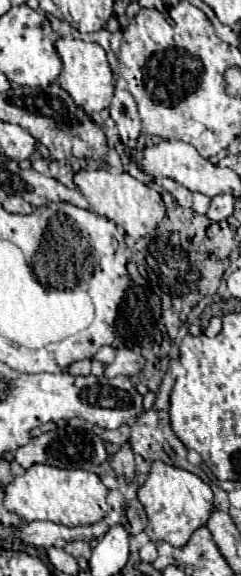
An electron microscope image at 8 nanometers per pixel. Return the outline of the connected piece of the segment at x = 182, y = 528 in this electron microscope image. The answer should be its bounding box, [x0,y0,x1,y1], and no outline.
[137,462,213,546]

